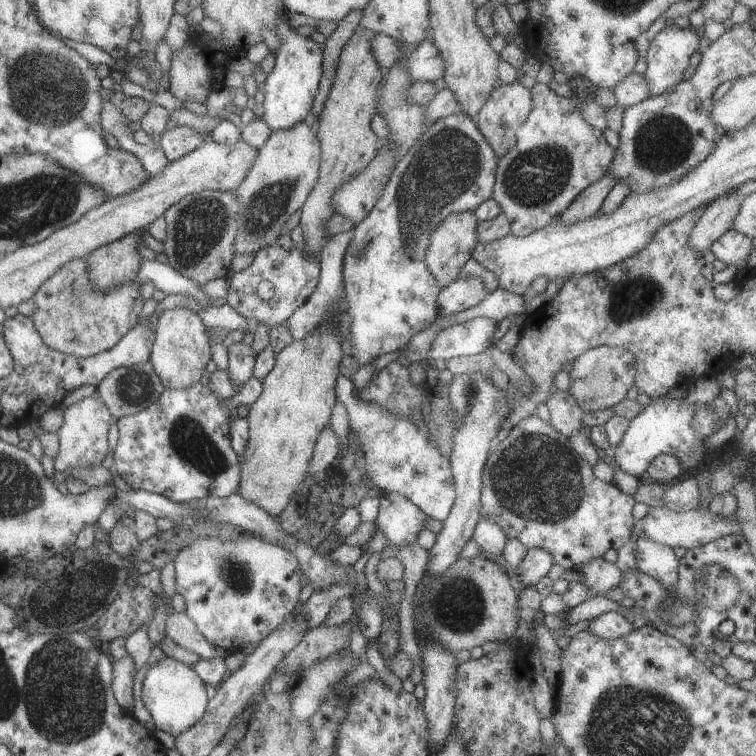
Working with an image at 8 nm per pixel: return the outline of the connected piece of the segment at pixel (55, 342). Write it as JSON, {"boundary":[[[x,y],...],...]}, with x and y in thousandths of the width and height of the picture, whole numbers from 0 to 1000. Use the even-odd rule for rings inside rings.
{"boundary":[[[111,343],[90,345],[65,365],[42,393],[48,403],[42,417],[46,438],[60,458],[86,470],[120,472],[142,464],[183,429],[181,417],[189,402],[184,381],[169,372],[134,388],[115,369]]]}

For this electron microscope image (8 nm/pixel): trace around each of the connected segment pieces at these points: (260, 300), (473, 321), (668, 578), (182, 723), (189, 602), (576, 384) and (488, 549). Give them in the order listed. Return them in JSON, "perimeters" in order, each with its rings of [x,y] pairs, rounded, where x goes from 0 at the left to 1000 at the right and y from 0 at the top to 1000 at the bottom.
{"perimeters":[[[[365,323],[344,329],[324,357],[307,361],[300,369],[303,380],[298,392],[299,403],[321,421],[347,427],[356,435],[373,430],[415,386],[423,360],[421,341],[405,340],[398,329],[389,327],[374,331]]],[[[627,419],[585,435],[575,442],[563,474],[591,478],[598,472],[631,470],[647,459],[657,429],[651,422]]],[[[849,706],[840,717],[843,754],[870,769],[877,776],[889,776],[897,765],[897,742],[889,726],[858,716]]],[[[220,868],[197,881],[192,889],[187,923],[205,963],[229,975],[257,960],[270,944],[275,929],[270,903],[255,884]]],[[[312,702],[303,714],[296,712],[296,706],[287,712],[275,712],[271,708],[239,725],[228,746],[231,782],[245,792],[243,812],[258,823],[261,835],[275,852],[303,864],[316,861],[327,851],[340,854],[396,799],[394,787],[399,779],[396,765],[399,758],[392,739],[378,726],[336,708],[321,709],[317,702]]],[[[820,459],[782,460],[763,471],[755,481],[753,513],[749,519],[762,530],[771,546],[784,546],[802,540],[816,540],[831,515],[839,509],[841,488],[835,466]]],[[[634,683],[627,697],[624,714],[635,724],[636,730],[652,741],[660,741],[672,713],[660,696],[648,684]]]]}

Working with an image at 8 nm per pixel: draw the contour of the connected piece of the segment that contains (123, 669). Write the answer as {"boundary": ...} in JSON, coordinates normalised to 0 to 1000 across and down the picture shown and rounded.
{"boundary":[[[173,868],[148,873],[148,899],[146,910],[159,937],[173,939],[176,934],[175,898],[180,885]]]}

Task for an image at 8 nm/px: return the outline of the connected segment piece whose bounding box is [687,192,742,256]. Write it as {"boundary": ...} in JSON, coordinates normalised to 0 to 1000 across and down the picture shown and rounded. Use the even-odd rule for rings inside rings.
{"boundary":[[[978,254],[962,255],[931,275],[909,320],[915,333],[931,337],[948,315],[968,303],[971,287],[978,279],[980,261],[981,255]]]}

